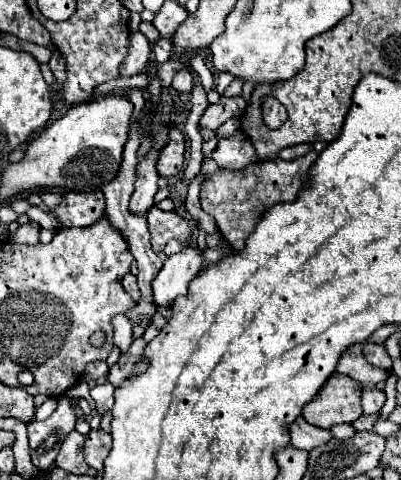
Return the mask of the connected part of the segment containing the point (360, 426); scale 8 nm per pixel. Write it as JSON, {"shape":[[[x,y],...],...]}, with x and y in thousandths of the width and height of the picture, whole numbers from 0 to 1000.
{"shape":[[[905,863],[885,879],[875,879],[875,888],[885,896],[930,896],[930,883],[940,879],[940,871],[945,871],[945,863]]]}

